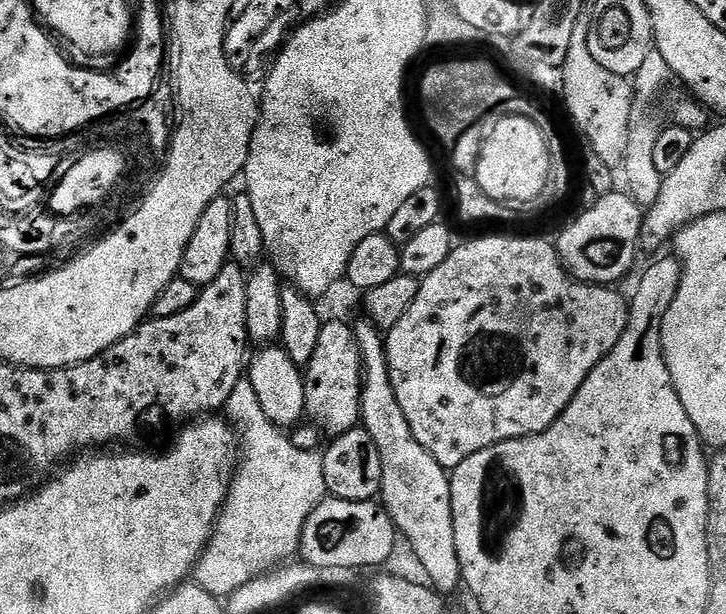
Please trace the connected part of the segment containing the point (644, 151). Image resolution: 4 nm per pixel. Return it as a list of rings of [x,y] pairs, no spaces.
[[[655,50],[646,54],[646,62],[642,62],[642,66],[638,66],[634,77],[635,107],[632,110],[632,125],[628,127],[628,145],[624,151],[624,163],[622,165],[624,180],[628,183],[626,192],[633,204],[641,206],[653,204],[658,198],[658,190],[662,179],[660,172],[654,170],[654,162],[652,161],[658,124],[655,124],[640,108],[650,107],[667,90],[668,83],[673,83],[673,80],[670,66],[666,66],[666,58],[662,58],[662,54]]]

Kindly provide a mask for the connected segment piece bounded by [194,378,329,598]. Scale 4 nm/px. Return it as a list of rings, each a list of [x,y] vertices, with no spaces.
[[[241,378],[238,386],[234,386],[222,412],[238,429],[238,459],[232,473],[232,483],[228,485],[228,497],[220,508],[220,516],[212,528],[212,537],[208,539],[208,545],[194,569],[195,584],[217,598],[232,596],[234,590],[246,586],[246,582],[259,580],[291,561],[300,547],[306,518],[310,518],[310,514],[314,514],[317,506],[329,495],[328,476],[324,473],[326,460],[316,452],[299,448],[288,437],[291,435],[285,434],[270,422],[270,418],[266,418],[266,414],[262,414],[262,406],[248,379]]]

